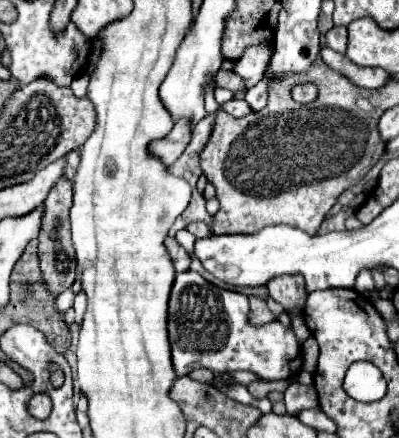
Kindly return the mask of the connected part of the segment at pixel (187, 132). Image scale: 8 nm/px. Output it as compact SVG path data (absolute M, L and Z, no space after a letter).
M180 118L166 138L156 140L156 142L150 144L150 152L156 154L166 166L172 166L172 162L176 162L178 156L190 144L190 138L192 138L190 120L188 118Z

